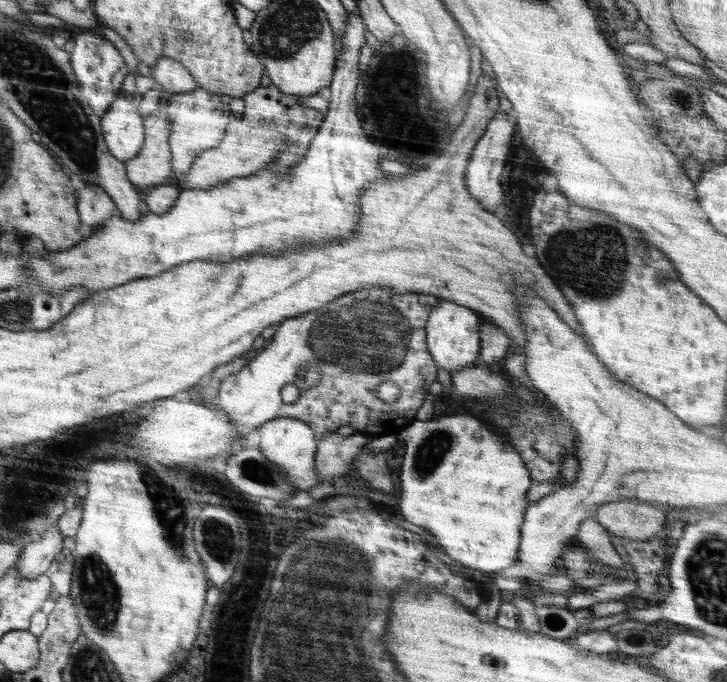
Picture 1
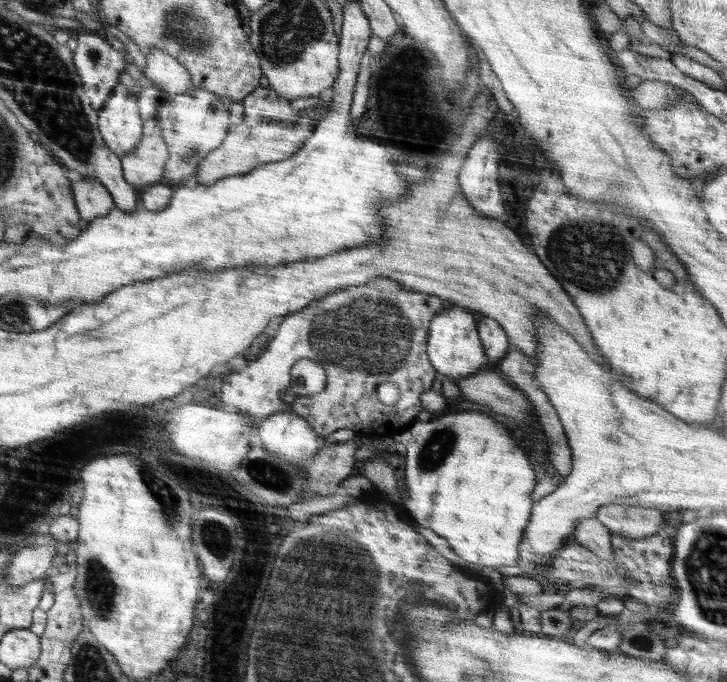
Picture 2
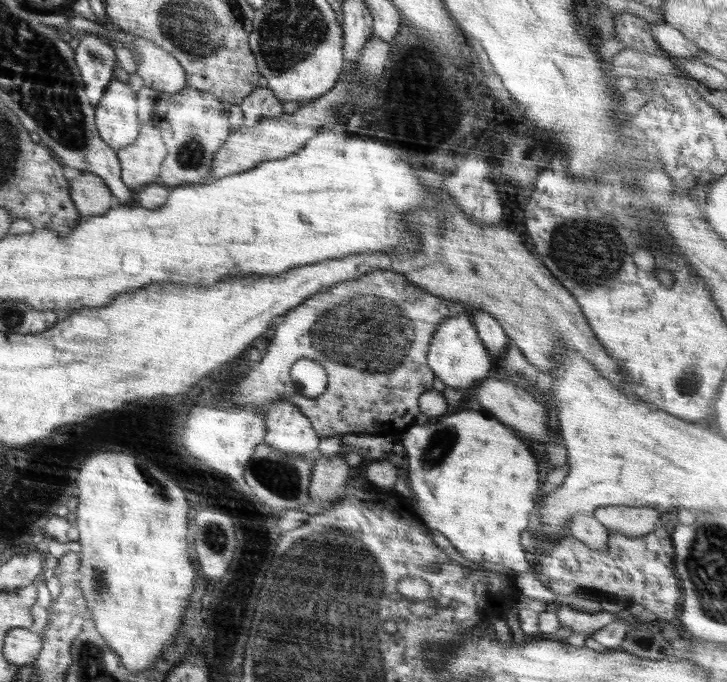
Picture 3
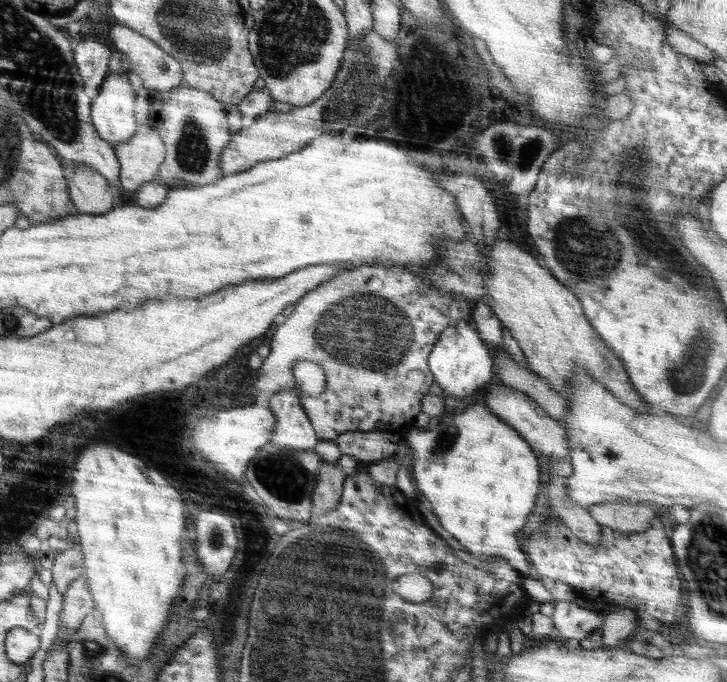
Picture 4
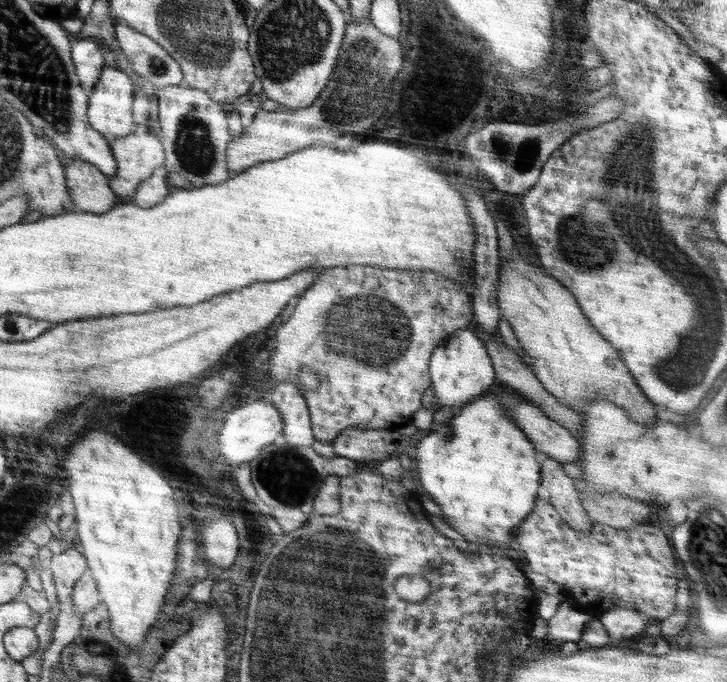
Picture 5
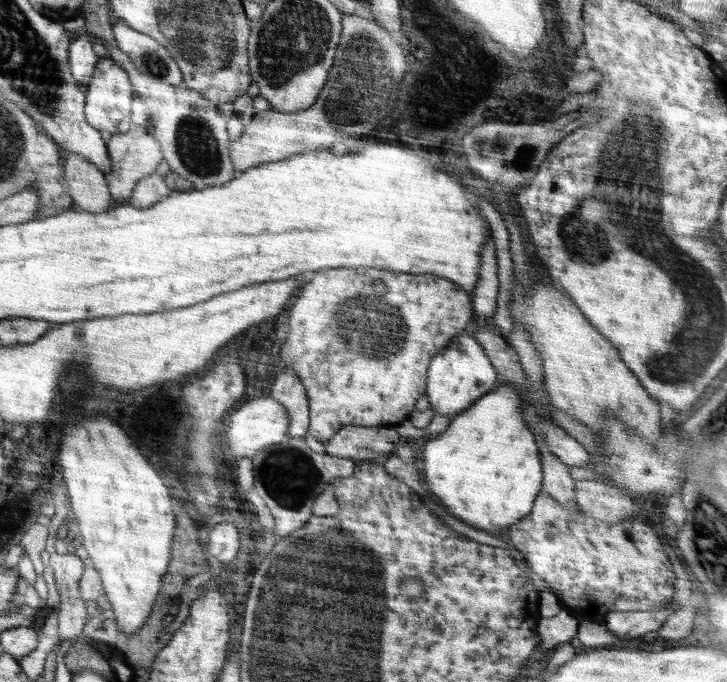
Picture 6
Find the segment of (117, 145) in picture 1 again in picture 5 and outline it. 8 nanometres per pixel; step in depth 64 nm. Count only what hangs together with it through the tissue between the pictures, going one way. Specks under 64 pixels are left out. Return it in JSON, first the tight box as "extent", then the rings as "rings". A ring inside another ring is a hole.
{"extent":[87,66,137,145],"rings":[[[104,66],[100,78],[94,83],[93,91],[89,94],[87,117],[90,126],[97,132],[108,136],[111,145],[116,138],[130,136],[137,124],[132,121],[132,101],[134,98],[134,85],[131,79],[118,67]]]}

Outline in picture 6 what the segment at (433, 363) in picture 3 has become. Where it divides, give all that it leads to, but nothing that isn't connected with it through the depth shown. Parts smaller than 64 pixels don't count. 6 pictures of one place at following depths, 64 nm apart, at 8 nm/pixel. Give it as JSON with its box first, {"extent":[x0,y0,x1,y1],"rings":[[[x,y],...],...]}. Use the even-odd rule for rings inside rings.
{"extent":[425,330,498,418],"rings":[[[465,330],[455,336],[446,348],[432,357],[428,367],[425,390],[428,404],[430,404],[429,408],[432,408],[435,414],[453,418],[470,408],[481,396],[493,390],[496,378],[498,378],[498,373],[484,349],[468,333],[468,330]]]}

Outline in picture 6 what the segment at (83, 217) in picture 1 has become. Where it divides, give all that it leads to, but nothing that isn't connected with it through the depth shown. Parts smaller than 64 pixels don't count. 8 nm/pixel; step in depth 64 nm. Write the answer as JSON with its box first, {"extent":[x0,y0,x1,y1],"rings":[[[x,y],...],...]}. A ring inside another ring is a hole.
{"extent":[62,153,113,213],"rings":[[[66,153],[63,156],[62,171],[68,194],[82,211],[101,213],[109,210],[113,198],[105,181],[105,173],[95,164],[88,162],[81,154]]]}

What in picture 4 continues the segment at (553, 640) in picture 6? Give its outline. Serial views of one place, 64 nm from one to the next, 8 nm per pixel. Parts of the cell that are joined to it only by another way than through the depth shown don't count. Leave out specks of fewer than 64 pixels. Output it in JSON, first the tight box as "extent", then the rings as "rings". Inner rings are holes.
{"extent":[552,601,605,641],"rings":[[[556,601],[552,614],[552,637],[560,641],[569,638],[582,640],[596,628],[604,625],[605,613],[596,613],[593,610],[580,607],[576,601]]]}

